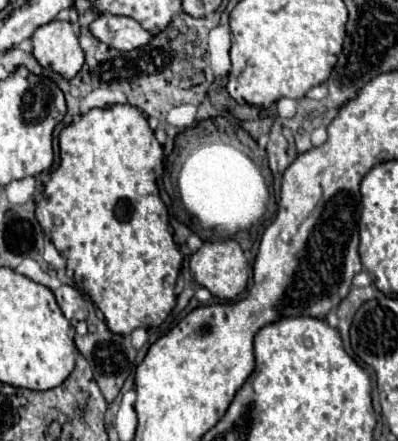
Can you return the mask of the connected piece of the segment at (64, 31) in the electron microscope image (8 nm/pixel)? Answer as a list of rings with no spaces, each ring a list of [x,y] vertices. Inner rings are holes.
[[[50,21],[38,27],[32,35],[34,57],[40,67],[52,69],[64,79],[72,79],[84,65],[84,53],[78,45],[78,35],[68,21]]]

